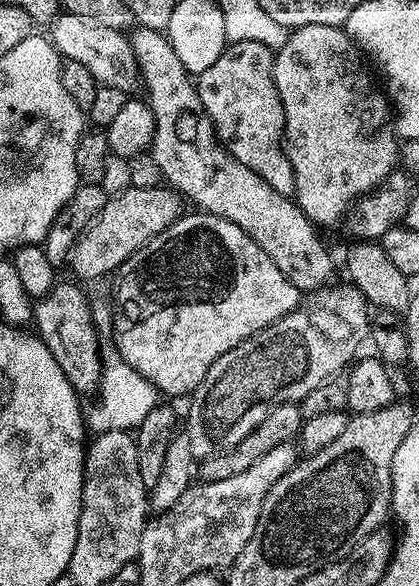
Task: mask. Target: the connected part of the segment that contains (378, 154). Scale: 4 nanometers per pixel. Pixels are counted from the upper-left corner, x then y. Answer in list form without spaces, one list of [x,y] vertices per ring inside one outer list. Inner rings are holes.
[[[305,25],[293,30],[287,36],[284,47],[280,47],[274,53],[274,82],[276,91],[280,95],[280,103],[284,107],[284,148],[288,159],[292,163],[292,173],[294,175],[293,200],[297,201],[298,206],[304,211],[304,215],[309,221],[313,221],[315,226],[334,225],[343,220],[349,214],[353,204],[363,195],[369,195],[385,182],[391,173],[395,172],[396,166],[400,161],[400,141],[394,132],[392,120],[392,106],[383,90],[374,86],[374,81],[370,78],[368,70],[362,66],[364,62],[363,54],[357,44],[347,35],[345,28],[337,25]]]

